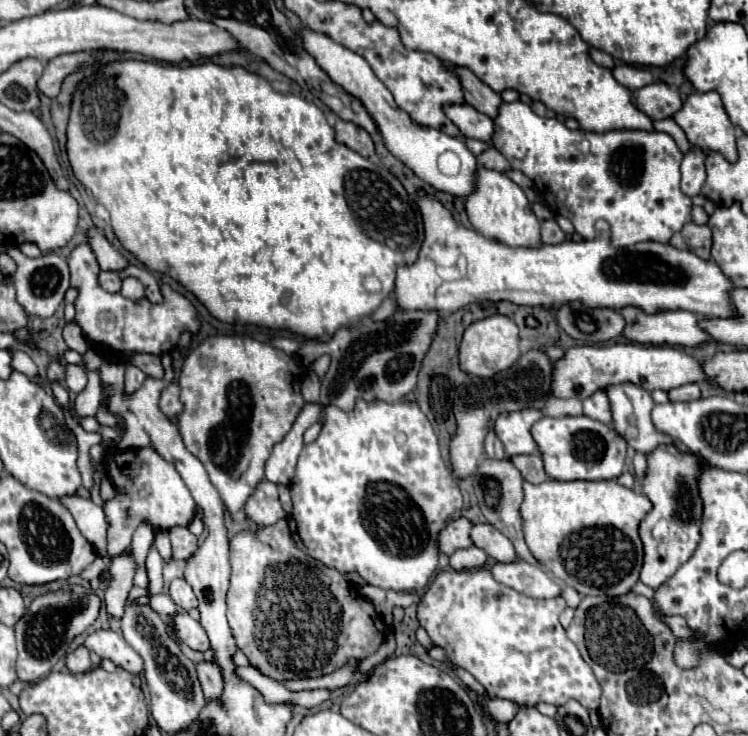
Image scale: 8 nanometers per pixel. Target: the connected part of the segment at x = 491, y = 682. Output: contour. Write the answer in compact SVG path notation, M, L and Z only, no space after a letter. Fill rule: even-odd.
M488 569L444 571L436 575L430 589L422 597L422 603L418 605L418 621L428 631L430 639L446 651L450 661L472 673L492 697L512 699L528 707L534 707L540 701L558 707L570 699L576 699L586 709L598 709L600 683L596 681L590 665L580 657L578 647L566 637L566 631L558 621L558 615L564 611L564 607L566 603L562 597L524 597L522 593L494 581Z

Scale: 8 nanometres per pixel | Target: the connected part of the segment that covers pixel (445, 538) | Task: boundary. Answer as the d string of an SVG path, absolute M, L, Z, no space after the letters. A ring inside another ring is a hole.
M458 517L454 521L450 521L438 537L438 545L440 551L446 555L452 555L456 549L464 549L464 547L472 547L472 539L470 539L470 531L472 531L472 521L466 517Z

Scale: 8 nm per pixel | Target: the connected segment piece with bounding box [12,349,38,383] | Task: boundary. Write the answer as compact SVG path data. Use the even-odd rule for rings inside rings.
M12 349L12 353L14 353L14 361L12 361L14 369L20 371L20 373L24 373L24 375L28 375L30 381L38 383L38 377L36 377L38 375L38 369L36 369L34 361L30 359L30 355L24 353L24 351L18 351L18 349Z

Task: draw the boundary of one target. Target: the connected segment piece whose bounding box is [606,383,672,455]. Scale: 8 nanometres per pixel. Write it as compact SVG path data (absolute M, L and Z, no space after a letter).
M620 383L606 387L610 399L614 429L620 433L628 445L640 453L650 453L660 443L670 443L672 439L652 425L650 411L654 401L650 393L634 383Z

